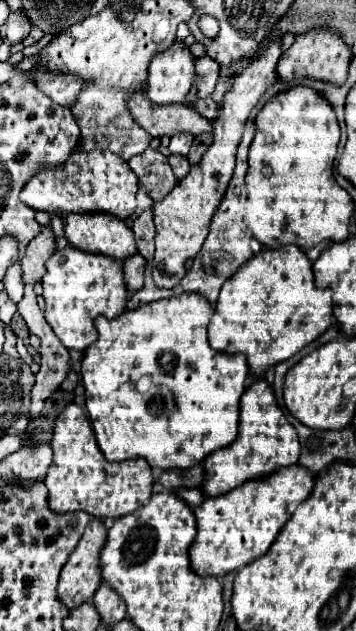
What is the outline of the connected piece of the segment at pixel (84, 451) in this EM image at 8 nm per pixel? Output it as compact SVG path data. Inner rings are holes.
M68 403L64 411L56 417L54 437L50 441L54 449L54 461L44 479L48 487L48 505L54 511L86 511L94 517L122 517L134 513L140 505L148 503L154 487L152 467L142 459L110 463L100 451L90 419L84 409L76 403Z

